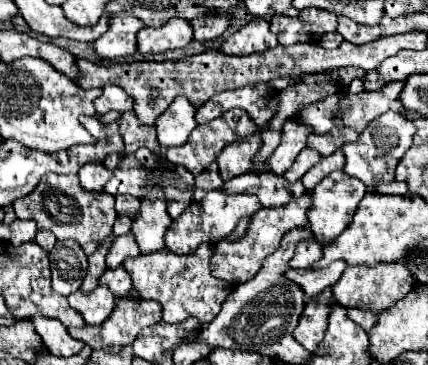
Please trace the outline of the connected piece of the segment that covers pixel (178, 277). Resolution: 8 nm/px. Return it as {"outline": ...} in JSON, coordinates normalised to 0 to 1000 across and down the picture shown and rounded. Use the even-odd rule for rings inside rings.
{"outline":[[[470,668],[442,701],[414,701],[395,690],[395,679],[381,679],[376,690],[301,707],[292,712],[287,729],[306,751],[311,784],[325,795],[329,816],[367,822],[376,833],[386,882],[414,888],[442,866],[456,866],[474,888],[488,888],[507,866],[521,822],[540,800],[540,784],[530,773],[493,756],[493,740],[488,740],[493,701],[498,701],[498,668]]]}

